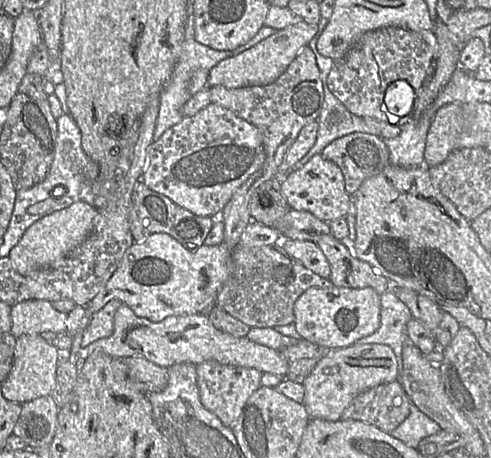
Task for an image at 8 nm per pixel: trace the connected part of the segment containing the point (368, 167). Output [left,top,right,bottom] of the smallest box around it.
[321,132,389,195]

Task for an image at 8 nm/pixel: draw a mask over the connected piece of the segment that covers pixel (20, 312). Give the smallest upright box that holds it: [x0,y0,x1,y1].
[10,300,68,338]

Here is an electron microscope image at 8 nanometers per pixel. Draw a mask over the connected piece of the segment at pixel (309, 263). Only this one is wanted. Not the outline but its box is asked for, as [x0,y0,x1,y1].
[281,239,329,278]

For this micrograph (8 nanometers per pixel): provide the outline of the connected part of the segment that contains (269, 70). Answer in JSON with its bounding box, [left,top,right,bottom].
[208,20,316,88]

